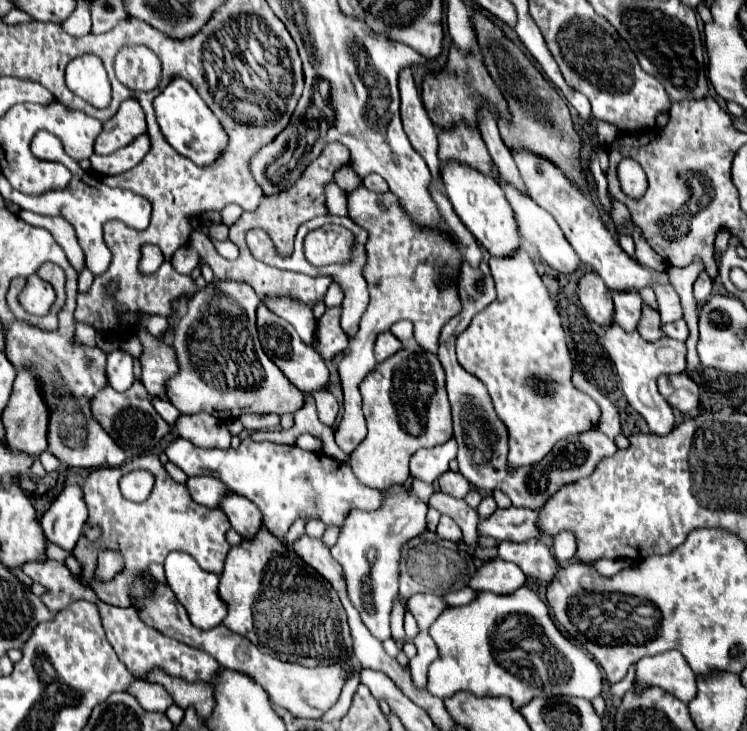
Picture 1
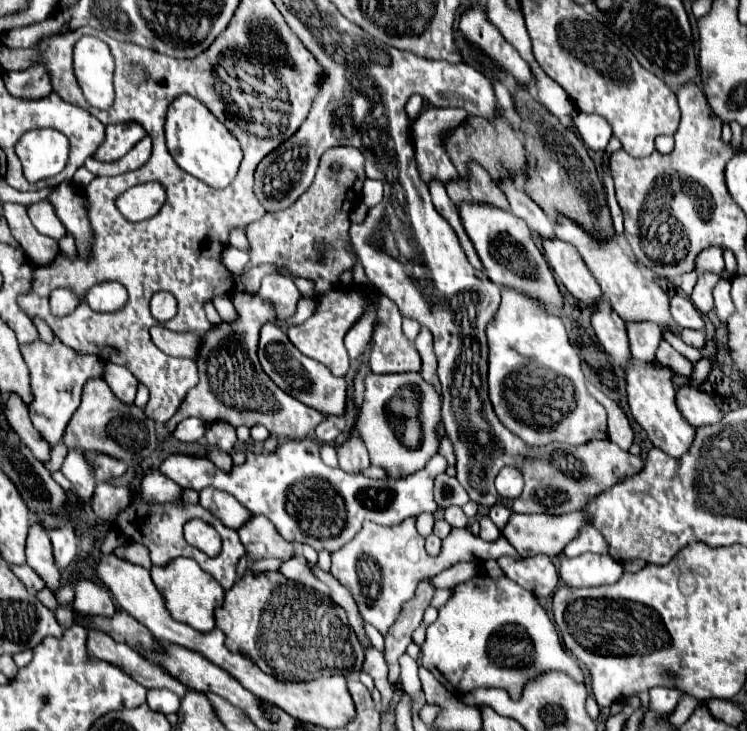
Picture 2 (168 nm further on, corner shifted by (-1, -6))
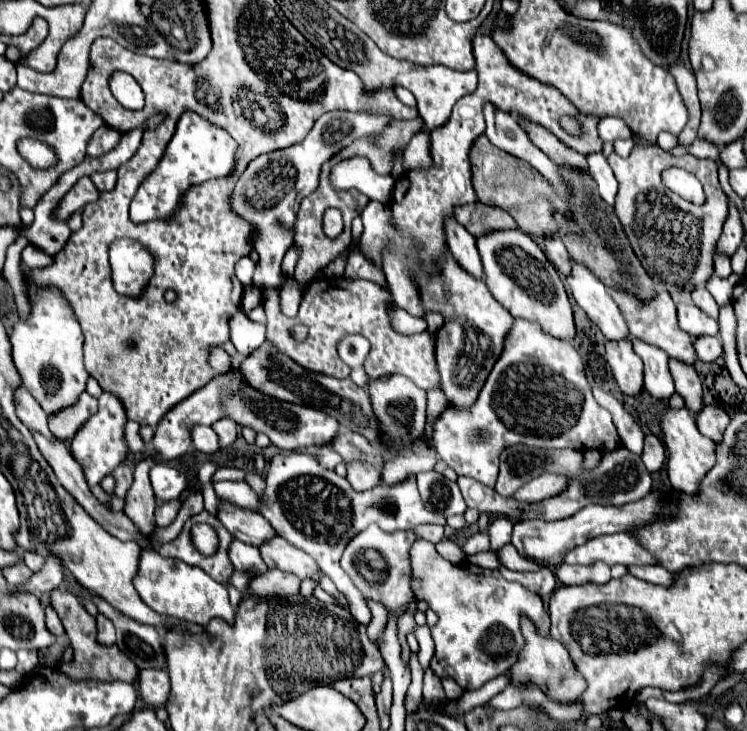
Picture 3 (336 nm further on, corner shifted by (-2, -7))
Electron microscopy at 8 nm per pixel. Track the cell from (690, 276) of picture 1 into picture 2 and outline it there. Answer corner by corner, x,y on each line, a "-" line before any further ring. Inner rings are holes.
711,246
711,248
707,248
707,250
703,250
699,254
699,258
697,258
697,272
699,274
703,274
703,272
715,272
715,274
719,274
723,270
725,270
723,248

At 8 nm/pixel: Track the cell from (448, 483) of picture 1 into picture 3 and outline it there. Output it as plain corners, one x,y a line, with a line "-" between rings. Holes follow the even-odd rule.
436,471
418,473
418,491
428,511
440,513
444,517
466,511
466,503
458,485

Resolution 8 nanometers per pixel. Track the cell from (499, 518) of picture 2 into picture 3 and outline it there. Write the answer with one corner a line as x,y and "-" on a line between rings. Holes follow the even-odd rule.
496,517
496,519
492,519
492,523
490,523
490,527
488,527
488,535
490,535
490,551
496,551
498,547
502,547
502,545
506,545
506,543
510,543
510,535
512,535
512,523
510,523
510,519
506,519
506,517

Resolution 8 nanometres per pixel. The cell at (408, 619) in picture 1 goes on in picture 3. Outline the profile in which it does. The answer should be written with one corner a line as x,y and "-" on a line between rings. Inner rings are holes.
422,625
422,627
416,627
414,631
418,643
420,643
420,653
418,653
418,661
424,669
428,669
428,663
432,659
432,653
434,653
434,641
432,641
432,635
430,635
430,629
428,625

